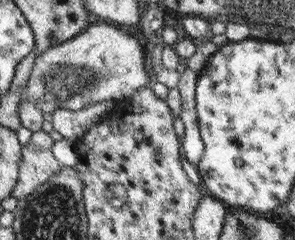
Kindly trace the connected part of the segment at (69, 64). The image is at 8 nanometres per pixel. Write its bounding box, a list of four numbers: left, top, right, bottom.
[20,22,152,119]

